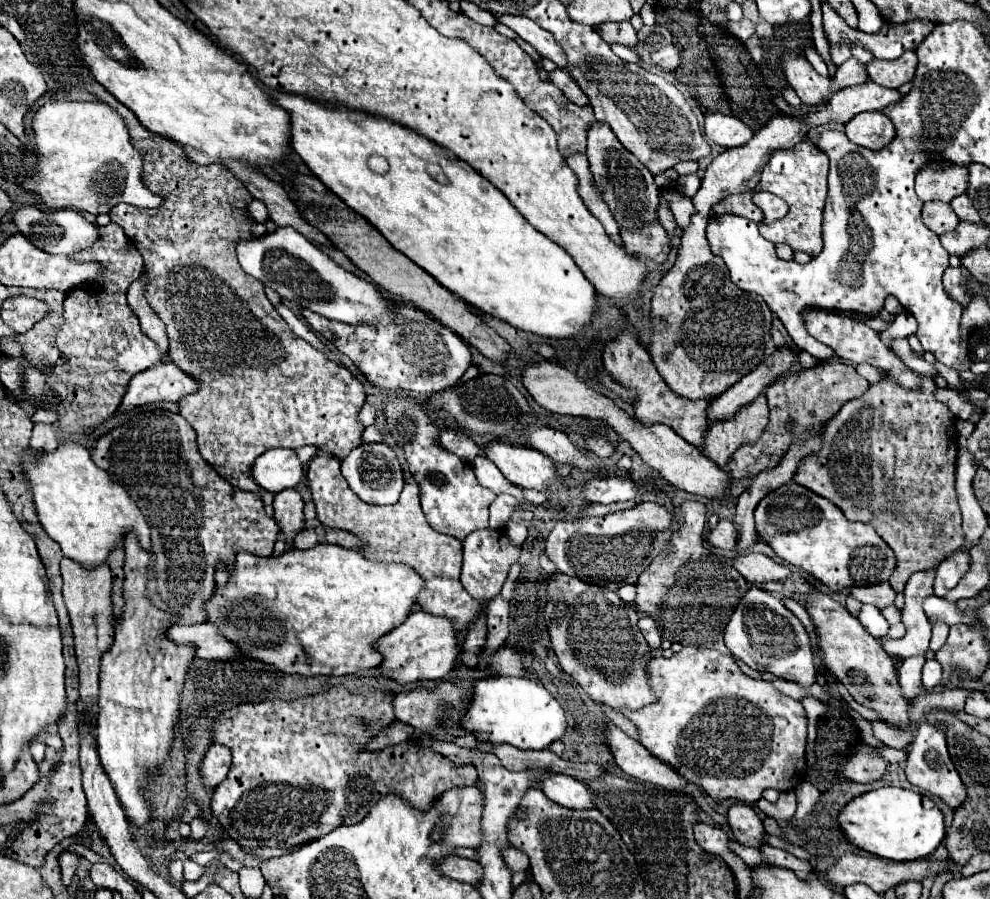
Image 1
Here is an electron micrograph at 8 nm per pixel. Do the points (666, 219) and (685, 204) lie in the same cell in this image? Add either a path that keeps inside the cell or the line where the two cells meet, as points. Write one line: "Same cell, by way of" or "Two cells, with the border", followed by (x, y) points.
Two cells, with the border (660, 198), (663, 198), (668, 203), (669, 209), (671, 210), (673, 217), (675, 218), (676, 228)

